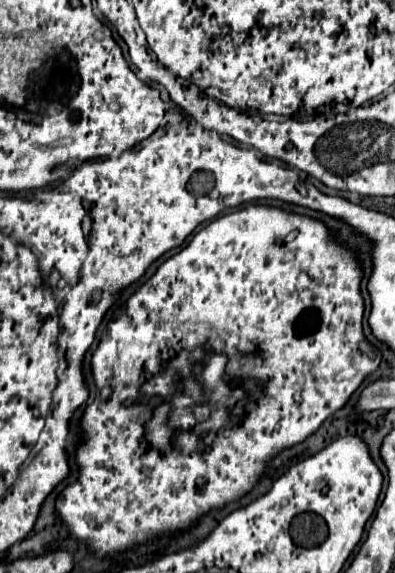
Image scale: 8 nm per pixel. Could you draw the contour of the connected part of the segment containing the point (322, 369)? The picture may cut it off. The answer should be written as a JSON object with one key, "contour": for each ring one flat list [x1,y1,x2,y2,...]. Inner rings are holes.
{"contour":[[247,205,247,207,243,207,243,209,239,209,239,211,235,211,235,213,229,213,229,215,225,215,225,217,219,217,219,219,215,219,215,221,213,221,213,223,209,223,209,225,207,225,207,227,203,227,203,229,201,229,201,231,199,231,199,233,197,233,197,235,195,235,195,237,193,237,193,239,191,239,191,243,189,243,189,245,187,245,187,247,185,247,185,249,183,249,183,251,181,251,181,253,177,253,177,255,173,255,173,257,169,257,169,259,167,259,167,261,165,261,165,263,163,263,163,265,161,265,161,267,159,267,159,269,157,269,157,273,155,273,155,275,153,275,153,277,151,277,151,279,149,279,149,281,145,281,145,283,143,283,143,285,141,285,141,289,137,289,137,293,135,293,135,295,133,295,133,297,131,297,131,299,129,299,129,305,127,305,127,311,125,311,125,313,123,313,123,315,121,315,121,317,117,317,117,319,113,319,113,321,111,321,111,323,109,323,109,327,107,327,107,331,105,331,105,333,103,333,103,337,101,337,101,341,99,341,99,347,97,347,97,349,95,349,95,353,93,353,93,357,91,357,91,371,93,371,93,377,95,377,95,385,97,385,97,389,105,389,105,387,109,387,109,389,113,389,113,393,111,393,111,397,107,397,107,399,103,399,103,397,101,397,101,395,99,395,99,393,97,393,97,397,95,397,95,399,93,399,93,401,91,401,91,403,89,403,89,405,87,405,87,417,83,417,83,419,81,419,81,427,83,427,83,433,85,433,85,443,83,443,83,445,79,445,79,449,77,449,77,465,79,465,79,479,77,479,77,481,75,481,75,483,71,483,71,501,65,501,65,497,61,497,61,499,59,499,59,505,57,505,57,511,59,511,59,513,61,513,61,519,63,519,63,521,65,521,65,523,67,523,67,525,69,525,69,529,71,529,71,533,73,533,73,535,75,535,75,537,77,537,77,539,79,539,79,541,89,541,89,547,91,547,91,549,93,549,93,551,95,551,95,553,97,553,97,557,113,557,113,555,115,555,115,553,119,553,119,551,123,551,123,549,129,549,129,547,133,547,133,545,139,545,139,543,143,543,143,539,141,539,141,537,153,537,153,539,155,539,155,537,157,537,157,535,161,535,161,533,175,533,175,531,179,531,179,529,187,529,187,527,191,527,191,525,193,525,193,523,195,523,195,521,197,521,197,517,199,517,199,515,203,515,203,513,207,513,207,511,209,511,209,509,213,509,213,507,219,507,219,505,223,505,223,503,227,503,227,501,233,501,233,499,239,499,239,497,241,497,241,495,245,495,245,493,247,493,247,491,249,491,249,489,253,489,253,485,255,485,255,483,257,483,257,479,259,479,259,477,261,477,261,475,263,475,263,471,265,471,265,465,267,465,267,461,269,461,269,459,273,459,273,457,275,457,275,455,277,455,277,453,279,453,279,451,283,451,283,449,287,449,287,447,291,447,291,445,295,445,295,443,301,443,301,441,303,441,303,439,307,439,307,437,309,437,309,435,311,435,311,433,315,433,315,431,317,431,317,429,319,429,319,425,321,425,321,423,323,423,323,421,325,421,325,419,327,419,327,417,329,417,329,415,331,415,331,413,335,413,335,411,337,411,337,409,341,409,341,407,343,407,343,405,345,405,345,403,347,403,347,399,349,399,349,397,351,397,351,395,353,395,353,393,355,393,355,389,357,389,357,387,359,387,359,385,361,385,361,383,363,383,363,379,365,379,365,377,367,377,367,375,369,375,369,373,371,373,371,371,375,371,375,369,377,369,377,365,379,365,379,363,377,363,377,361,375,361,375,359,371,359,371,357,369,357,369,355,365,355,365,353,363,353,363,351,361,351,361,349,359,349,359,343,361,343,361,341,363,341,363,327,361,327,361,321,363,321,363,297,361,297,361,287,359,287,359,285,361,285,361,277,363,277,363,273,361,273,361,269,359,269,359,265,357,265,357,259,355,259,355,257,353,257,353,253,351,253,351,251,347,251,347,249,345,249,345,247,341,247,341,245,337,245,337,243,335,243,335,241,333,241,333,239,331,239,331,235,329,235,329,229,327,229,327,227,325,227,325,225,323,225,323,223,321,223,321,221,315,221,315,219,307,219,307,217,303,217,303,215,295,215,295,213,287,213,287,211,281,211,281,209,277,209,277,207,263,207,263,205],[204,356,205,356,205,357,206,357,206,356,207,356,207,362,206,362,206,365,209,365,209,367,211,367,211,366,212,366,212,365,213,365,213,368,205,368,205,376,202,376,202,377,201,377,201,378,202,378,202,381,203,381,203,385,204,385,204,387,205,387,205,390,206,390,206,392,207,392,207,399,206,399,206,401,205,401,205,404,209,404,209,405,210,405,210,406,211,406,211,407,212,407,212,430,211,430,211,428,210,428,210,424,209,424,209,423,210,423,210,422,209,422,209,420,207,420,207,421,205,421,205,419,209,419,209,417,211,417,211,409,209,409,209,407,207,407,207,405,201,405,201,401,203,401,203,399,205,399,205,395,203,395,203,389,201,389,201,385,197,385,197,379,195,379,195,377,189,377,189,379,183,379,183,383,181,383,181,385,183,385,183,389,181,389,181,391,177,391,177,393,175,393,175,397,173,397,173,394,174,394,174,392,175,392,175,390,176,390,176,388,175,388,175,387,174,387,174,385,173,385,173,386,172,386,172,381,173,381,173,383,174,383,174,381,175,381,175,378,176,378,176,377,177,377,177,373,181,373,181,375,190,375,190,374,193,374,193,373,195,373,195,372,196,372,196,373,197,373,197,372,200,372,200,371,202,371,202,370,201,370,201,369,199,369,199,370,198,370,198,369,196,369,196,368,194,368,194,366,193,366,193,364,194,364,194,361,196,361,196,360,197,360,197,359,199,359,199,358,201,358,201,357,204,357],[224,369,225,369,225,373,233,373,233,379,241,379,241,380,240,380,240,381,238,381,238,386,237,386,237,390,236,390,236,389,235,389,235,388,232,388,232,387,231,387,231,386,230,386,230,385,229,385,229,386,228,386,228,384,227,384,227,383,225,383,225,382,224,382,224,381,223,381,223,380,222,380,222,375,223,375,223,370,224,370],[126,394,127,394,127,398,132,398,132,399,137,399,137,397,138,397,138,396,139,396,139,399,138,399,138,401,137,401,137,404,143,404,143,405,137,405,137,407,135,407,135,405,131,405,131,407,125,407,125,405,124,405,124,401,125,401,125,400,126,400],[154,395,159,395,159,396,161,396,161,397,162,397,162,398,163,398,163,400,164,400,164,402,163,402,163,404,162,404,162,405,161,405,161,406,160,406,160,408,159,408,159,410,157,410,157,416,153,416,153,411,155,411,155,409,157,409,157,407,155,407,155,405,153,405,153,401,159,401,159,399,157,399,157,397,152,397,152,396,154,396],[172,398,173,398,173,411,171,411,171,415,169,415,169,427,171,427,171,437,175,437,175,435,177,435,177,433,182,433,182,434,181,434,181,435,180,435,180,436,179,436,179,437,178,437,178,439,177,439,177,444,178,444,178,445,180,445,180,446,181,446,181,447,173,447,173,451,171,451,171,450,172,450,172,445,171,445,171,442,170,442,170,431,169,431,169,427,168,427,168,425,167,425,167,422,166,422,166,421,167,421,167,417,168,417,168,414,169,414,169,412,170,412,170,409,171,409,171,406,170,406,170,402,171,402,171,400,172,400],[238,401,239,401,239,403,237,403,237,405,235,405,235,407,233,407,233,409,231,409,231,415,243,415,243,421,231,421,231,420,227,420,227,419,228,419,228,417,229,417,229,416,228,416,228,413,227,413,227,412,226,412,226,409,227,409,227,408,228,408,228,407,231,407,231,406,232,406,232,404,234,404,234,403,236,403,236,402,238,402],[205,430,208,430,208,431,210,431,210,430,211,430,211,432,215,432,215,433,207,433,207,435,205,435,205,437,203,437,203,439,202,439,202,433,203,433,203,432,204,432,204,431,205,431],[148,434,149,434,149,435,154,435,154,436,153,436,153,439,155,439,155,440,156,440,156,441,153,441,153,443,151,443,151,444,152,444,152,445,153,445,153,446,154,446,154,447,151,447,151,445,149,445,149,439,147,439,147,437,145,437,145,435,148,435]]}

